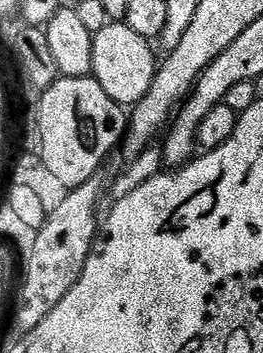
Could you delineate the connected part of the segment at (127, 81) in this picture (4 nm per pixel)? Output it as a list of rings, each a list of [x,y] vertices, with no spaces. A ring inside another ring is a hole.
[[[110,21],[99,34],[94,35],[92,44],[92,77],[99,82],[104,92],[123,108],[133,108],[152,88],[154,74],[160,65],[154,59],[151,39],[132,32],[123,22]]]

